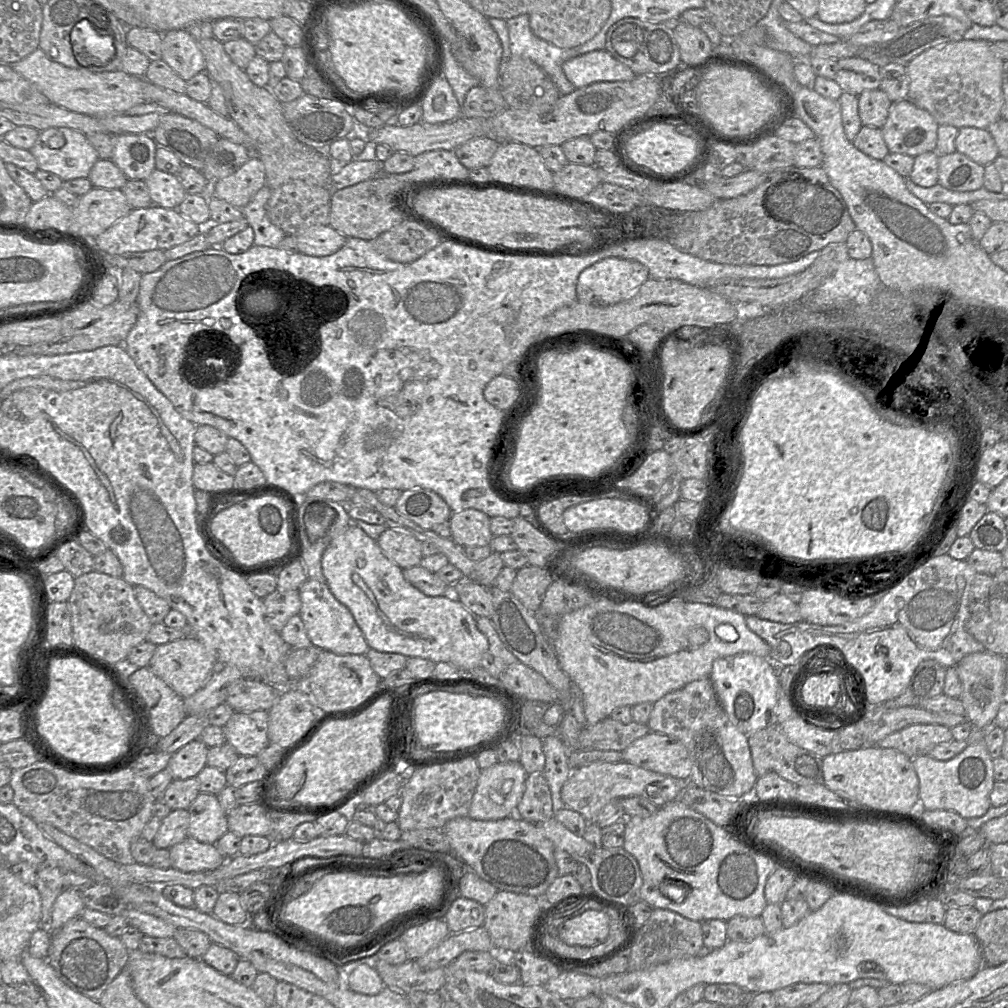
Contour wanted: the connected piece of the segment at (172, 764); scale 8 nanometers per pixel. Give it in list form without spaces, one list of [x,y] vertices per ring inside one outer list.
[[[195,739],[172,754],[167,769],[173,779],[196,777],[207,765],[209,747],[200,739]]]

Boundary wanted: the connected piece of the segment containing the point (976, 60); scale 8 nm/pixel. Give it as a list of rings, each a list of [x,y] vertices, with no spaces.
[[[985,40],[953,41],[930,48],[914,57],[907,65],[910,99],[916,106],[929,112],[939,125],[964,127],[987,127],[1001,118],[1003,106],[1002,69],[1003,62],[991,51],[991,43]]]

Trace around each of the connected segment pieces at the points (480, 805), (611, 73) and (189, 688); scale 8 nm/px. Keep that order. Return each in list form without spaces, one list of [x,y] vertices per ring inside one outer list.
[[[497,762],[481,770],[468,817],[492,821],[516,814],[525,791],[527,773],[520,762]]]
[[[605,49],[571,58],[564,62],[562,69],[576,89],[596,82],[630,81],[636,76]]]
[[[188,637],[157,645],[148,667],[184,699],[205,685],[215,671],[215,658],[196,637]]]

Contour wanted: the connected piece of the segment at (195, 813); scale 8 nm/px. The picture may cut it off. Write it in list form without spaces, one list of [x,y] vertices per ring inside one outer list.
[[[200,792],[188,811],[188,835],[200,842],[216,844],[229,831],[227,814],[215,794]]]

